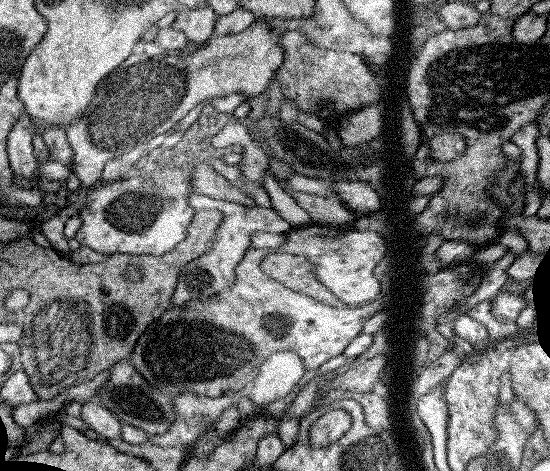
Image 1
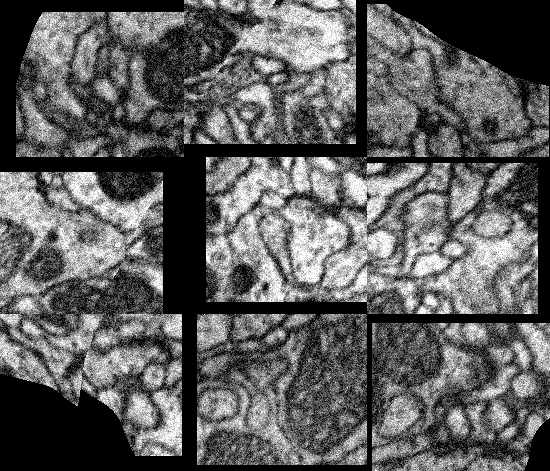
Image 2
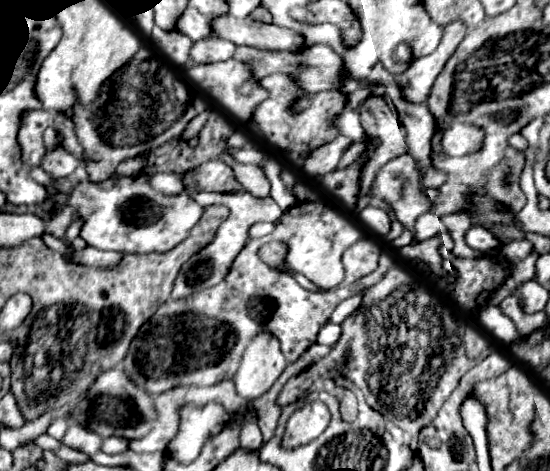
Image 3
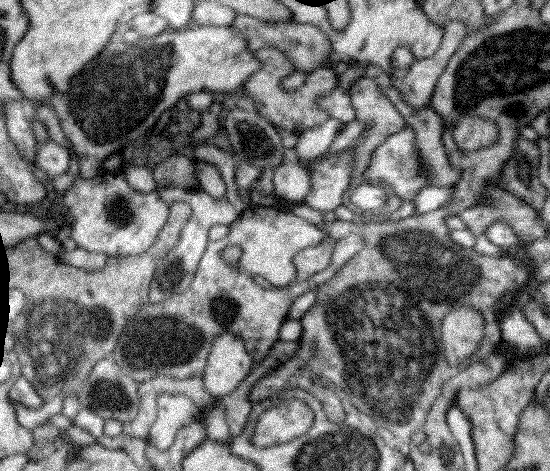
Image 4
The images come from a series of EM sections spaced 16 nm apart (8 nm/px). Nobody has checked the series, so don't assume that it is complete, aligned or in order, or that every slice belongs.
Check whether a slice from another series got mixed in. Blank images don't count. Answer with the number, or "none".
none

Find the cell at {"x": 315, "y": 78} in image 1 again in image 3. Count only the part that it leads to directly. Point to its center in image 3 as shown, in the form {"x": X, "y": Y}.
{"x": 302, "y": 133}

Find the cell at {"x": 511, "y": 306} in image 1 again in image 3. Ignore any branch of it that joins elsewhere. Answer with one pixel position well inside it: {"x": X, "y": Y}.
{"x": 533, "y": 298}

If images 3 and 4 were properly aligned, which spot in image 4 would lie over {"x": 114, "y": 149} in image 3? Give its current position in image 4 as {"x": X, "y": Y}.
{"x": 99, "y": 145}

